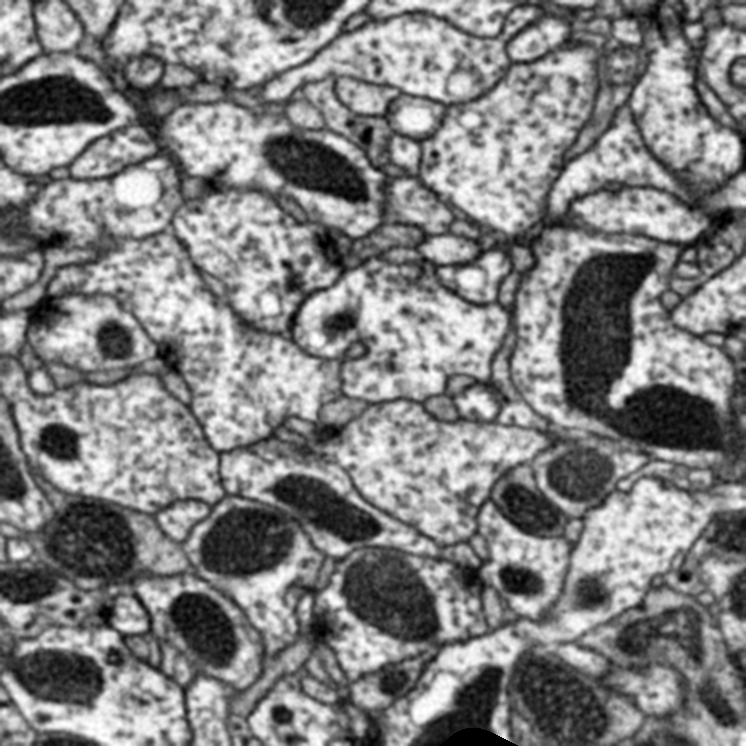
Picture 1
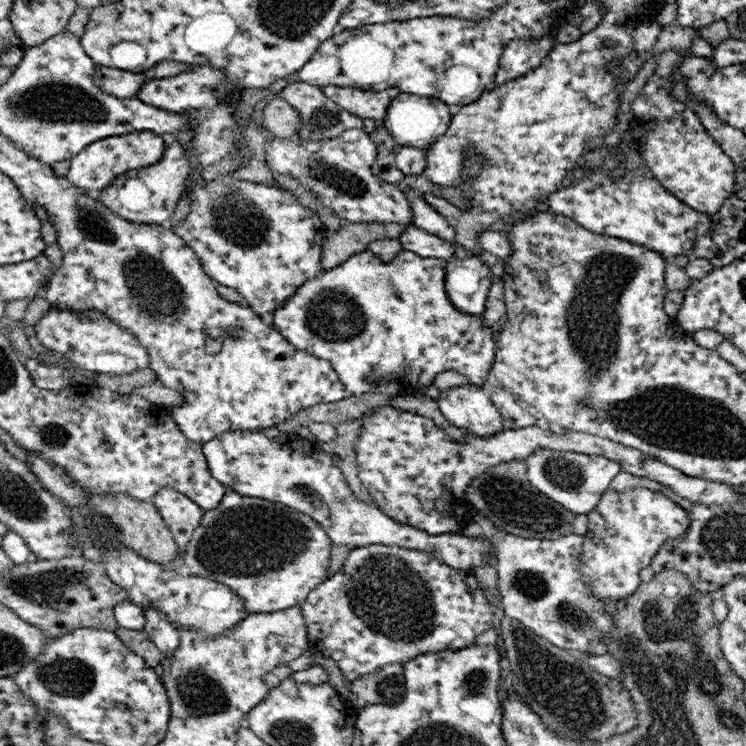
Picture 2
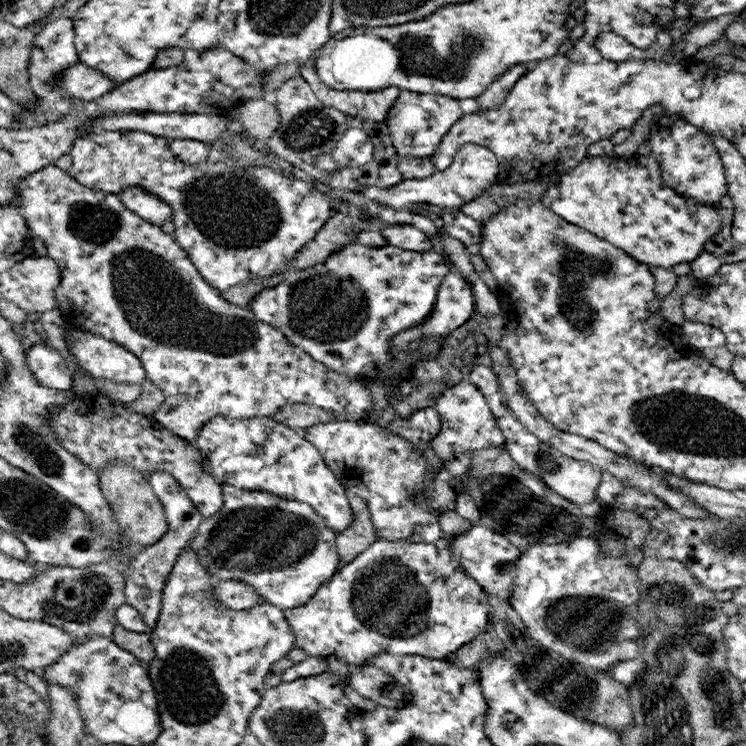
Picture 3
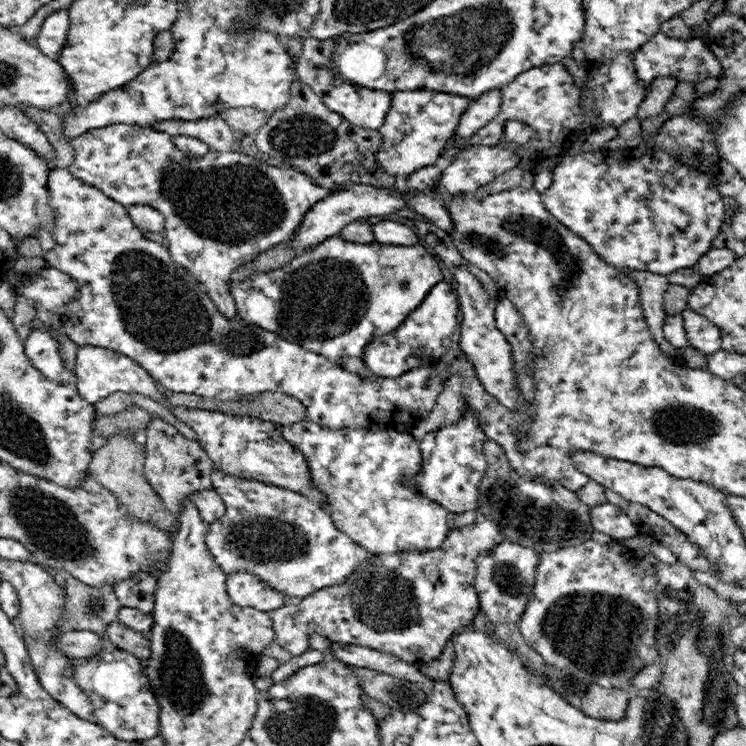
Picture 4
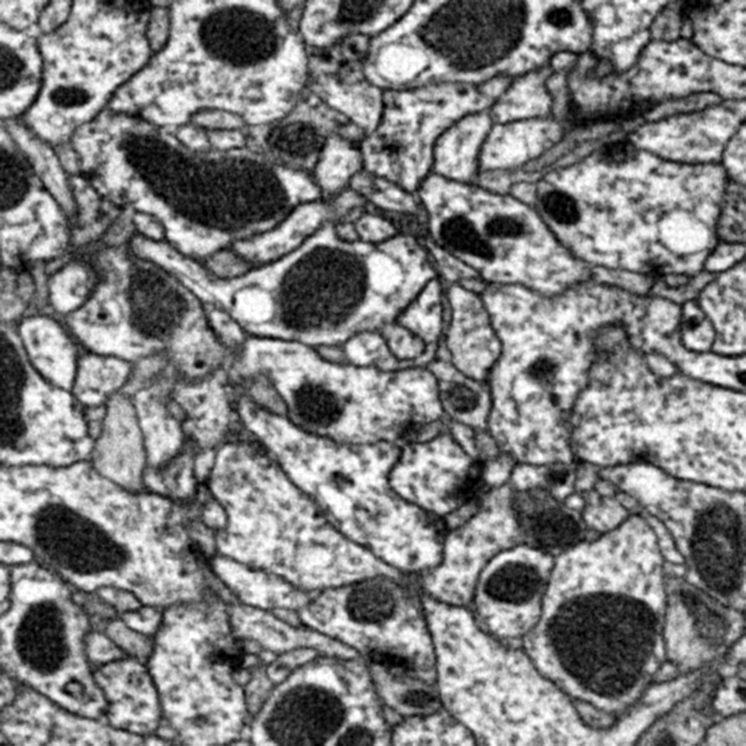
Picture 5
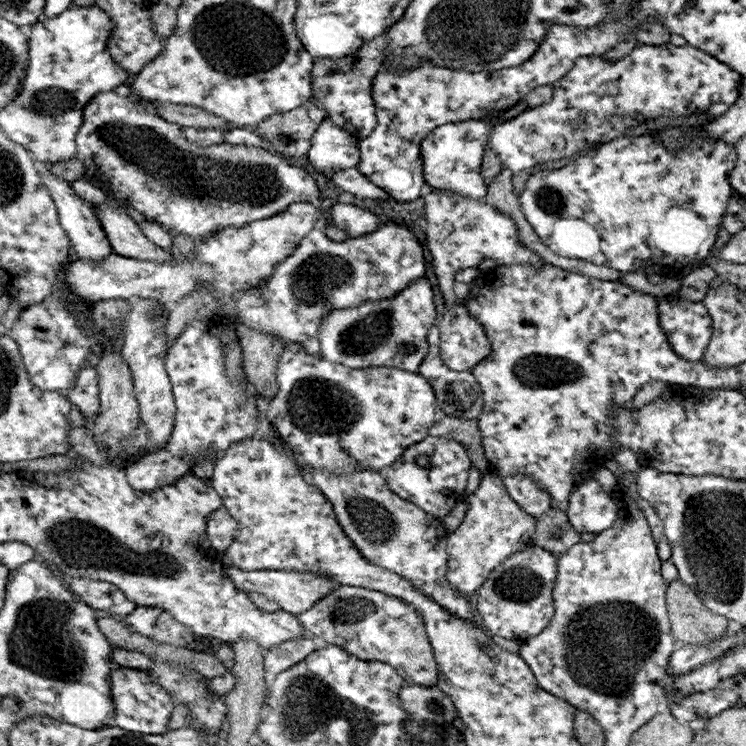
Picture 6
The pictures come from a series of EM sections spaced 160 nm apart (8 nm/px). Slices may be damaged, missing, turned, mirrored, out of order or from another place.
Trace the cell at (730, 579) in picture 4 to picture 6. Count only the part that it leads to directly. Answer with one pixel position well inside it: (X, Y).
(712, 519)

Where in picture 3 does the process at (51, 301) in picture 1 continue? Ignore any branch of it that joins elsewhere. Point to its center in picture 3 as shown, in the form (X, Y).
(101, 357)

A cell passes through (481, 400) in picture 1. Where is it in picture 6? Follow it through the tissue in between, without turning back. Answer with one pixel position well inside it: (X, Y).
(433, 474)

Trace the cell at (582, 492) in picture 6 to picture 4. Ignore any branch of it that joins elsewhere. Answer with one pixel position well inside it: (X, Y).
(608, 518)

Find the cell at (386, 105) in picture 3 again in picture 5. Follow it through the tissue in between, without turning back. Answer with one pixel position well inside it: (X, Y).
(337, 74)

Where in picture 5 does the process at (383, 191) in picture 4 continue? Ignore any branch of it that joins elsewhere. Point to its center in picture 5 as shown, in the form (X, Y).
(307, 218)

